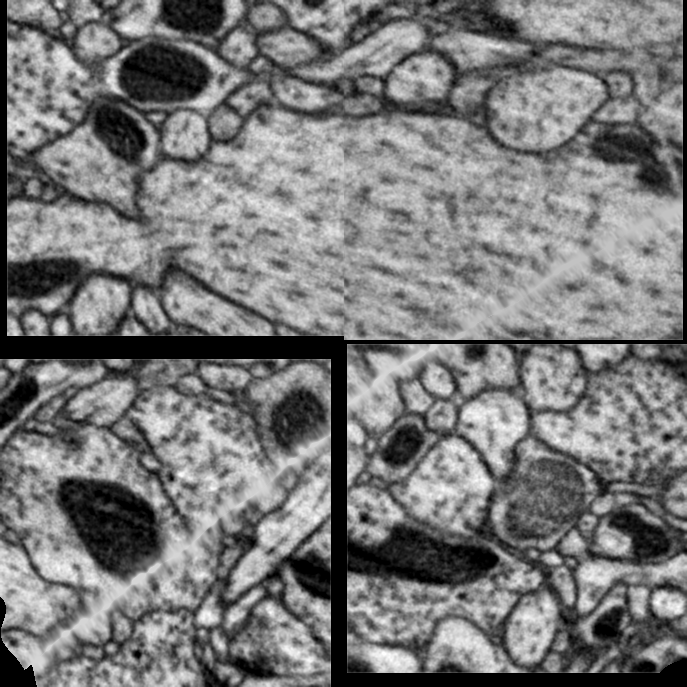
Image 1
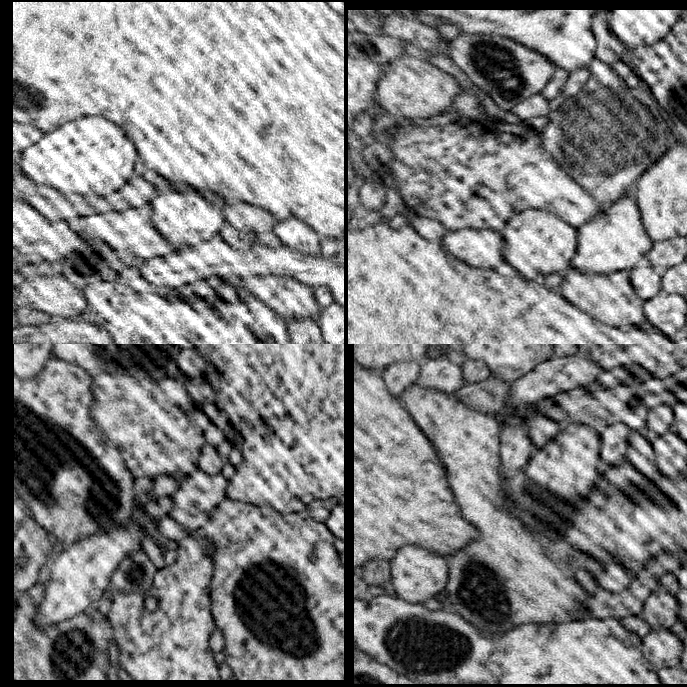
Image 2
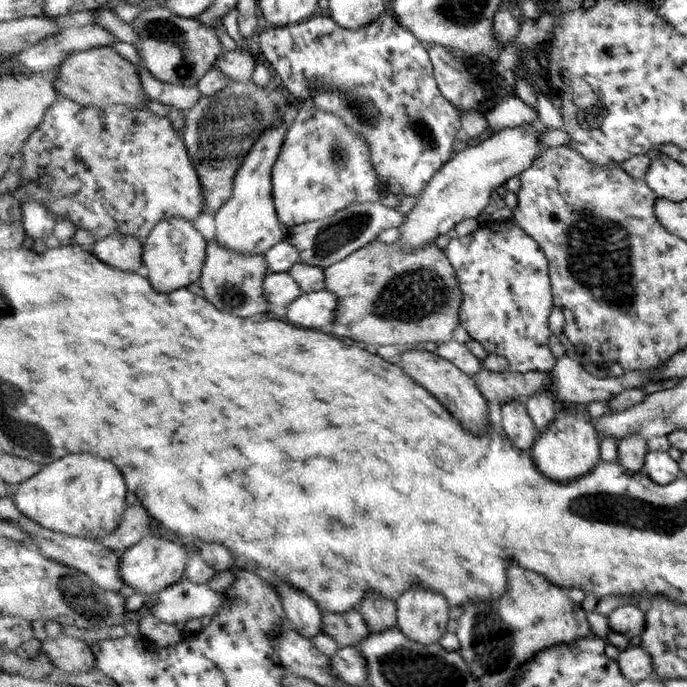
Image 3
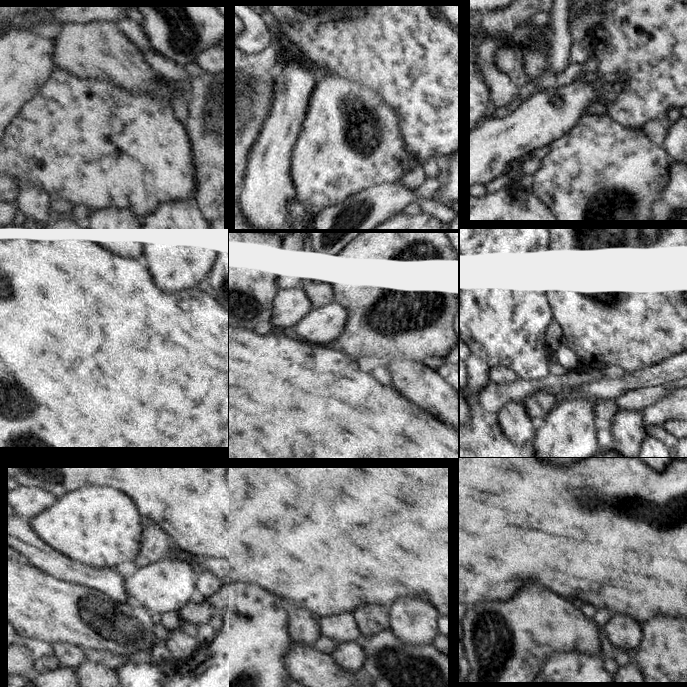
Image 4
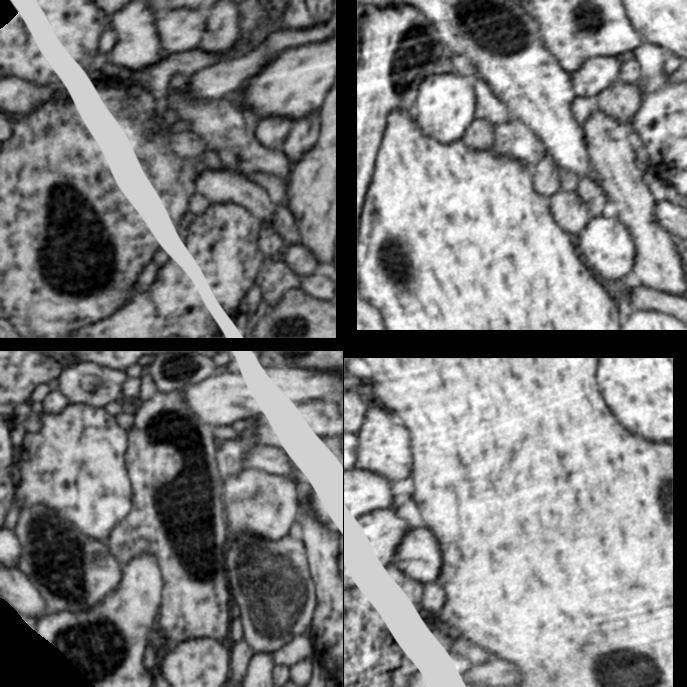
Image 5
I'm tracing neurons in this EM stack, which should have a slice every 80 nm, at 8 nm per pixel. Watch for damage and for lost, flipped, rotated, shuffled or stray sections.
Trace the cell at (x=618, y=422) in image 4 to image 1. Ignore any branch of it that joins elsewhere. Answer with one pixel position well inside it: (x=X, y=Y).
(x=35, y=328)

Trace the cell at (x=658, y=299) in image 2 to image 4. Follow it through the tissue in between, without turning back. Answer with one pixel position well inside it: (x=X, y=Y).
(x=325, y=325)

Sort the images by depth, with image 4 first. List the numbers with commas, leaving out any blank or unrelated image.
4, 3, 1, 2, 5

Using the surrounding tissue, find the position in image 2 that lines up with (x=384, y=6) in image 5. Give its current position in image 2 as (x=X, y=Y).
(x=546, y=602)

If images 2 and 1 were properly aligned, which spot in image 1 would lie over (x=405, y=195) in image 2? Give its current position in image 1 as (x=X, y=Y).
(x=682, y=382)

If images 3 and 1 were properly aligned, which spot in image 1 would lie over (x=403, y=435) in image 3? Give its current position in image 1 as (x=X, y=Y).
(x=233, y=259)

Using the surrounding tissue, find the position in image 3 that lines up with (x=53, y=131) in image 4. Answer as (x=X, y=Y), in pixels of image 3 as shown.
(x=62, y=163)

